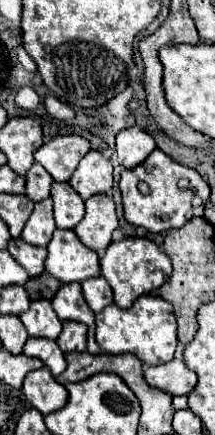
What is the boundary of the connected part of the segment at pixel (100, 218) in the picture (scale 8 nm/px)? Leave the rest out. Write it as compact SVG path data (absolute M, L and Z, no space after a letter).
M96 194L86 200L86 216L74 228L76 236L90 250L104 250L112 242L112 232L118 228L118 214L112 196Z

